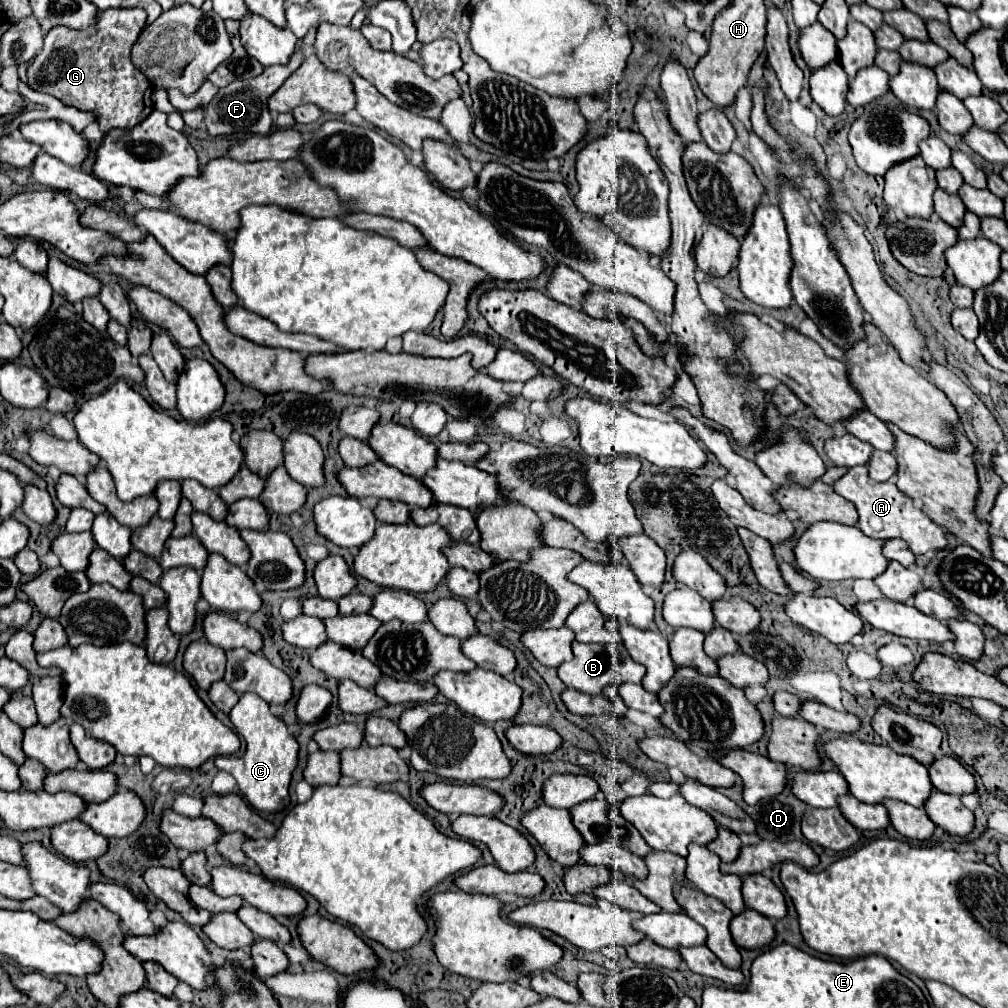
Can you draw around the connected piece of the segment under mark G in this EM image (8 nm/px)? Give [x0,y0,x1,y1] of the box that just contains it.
[27,8,153,132]

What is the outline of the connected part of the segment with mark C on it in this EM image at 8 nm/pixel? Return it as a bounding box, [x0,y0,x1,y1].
[215,692,299,812]

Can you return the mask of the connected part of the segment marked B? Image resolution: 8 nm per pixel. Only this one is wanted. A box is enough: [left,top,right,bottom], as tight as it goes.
[557,640,645,694]

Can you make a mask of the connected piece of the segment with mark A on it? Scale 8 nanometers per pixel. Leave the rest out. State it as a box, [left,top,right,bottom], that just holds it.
[833,466,947,554]

